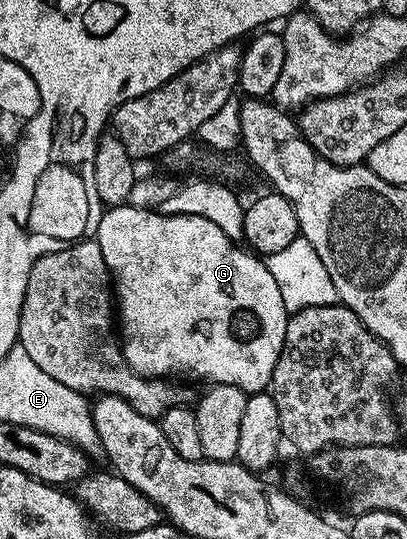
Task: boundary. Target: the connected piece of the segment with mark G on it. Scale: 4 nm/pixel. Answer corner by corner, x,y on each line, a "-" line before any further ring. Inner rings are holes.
126,204
110,206
102,213
95,240
103,252
103,260
109,269
112,289
115,291
115,306
119,311
119,341
121,351
125,353
127,364
137,374
145,378
163,378
166,380
189,380
198,378
204,384
218,386
234,386
244,394
260,394
270,389
275,364
279,360
279,352
283,348
283,340
289,323
289,311
283,304
283,296
279,292
279,284
275,284
275,276
265,266
264,261
256,253
248,249
240,250
238,243
229,238
219,224
207,220
203,216
167,216
156,209
144,210
141,206

